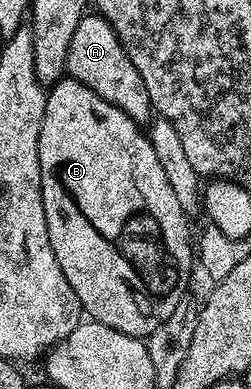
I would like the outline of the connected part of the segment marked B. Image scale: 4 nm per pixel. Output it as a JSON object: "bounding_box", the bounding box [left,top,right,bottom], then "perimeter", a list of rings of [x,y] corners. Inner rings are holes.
{"bounding_box":[38,75,196,337],"perimeter":[[[69,75],[59,79],[49,86],[44,107],[44,123],[40,127],[38,140],[38,154],[40,155],[40,187],[44,199],[44,215],[48,223],[48,239],[52,243],[52,251],[56,255],[56,263],[60,263],[60,271],[64,271],[64,279],[72,291],[76,291],[76,299],[80,299],[83,314],[89,320],[104,323],[104,327],[112,327],[124,335],[149,337],[172,311],[176,311],[176,303],[180,303],[187,296],[186,288],[190,285],[190,272],[196,269],[196,249],[190,246],[190,229],[186,226],[188,214],[180,207],[180,199],[172,192],[172,186],[164,176],[164,170],[156,160],[156,151],[152,151],[152,143],[139,122],[133,121],[120,107],[112,107],[108,99],[100,99],[96,91],[92,91],[84,83]]]}

